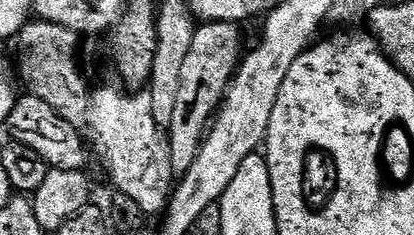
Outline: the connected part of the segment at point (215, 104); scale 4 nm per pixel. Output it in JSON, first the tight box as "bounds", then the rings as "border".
{"bounds":[168,22,244,175],"border":[[[202,22],[194,31],[192,48],[188,48],[188,56],[180,68],[180,89],[176,91],[172,124],[168,128],[170,159],[175,175],[184,175],[188,168],[192,168],[198,149],[202,147],[202,139],[230,89],[230,79],[244,57],[242,30],[237,22]]]}

